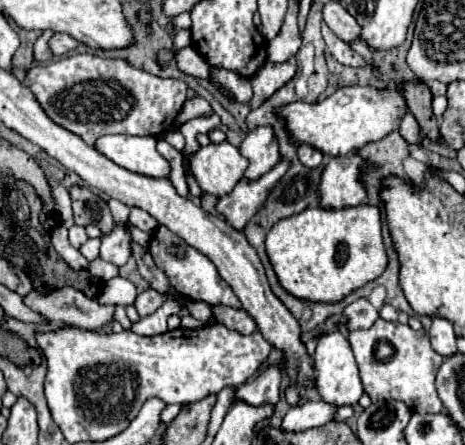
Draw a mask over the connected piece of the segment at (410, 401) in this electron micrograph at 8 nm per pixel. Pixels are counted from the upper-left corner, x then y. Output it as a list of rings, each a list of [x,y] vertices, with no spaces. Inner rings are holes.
[[[378,318],[366,330],[348,332],[348,342],[352,346],[352,352],[360,370],[364,392],[370,396],[372,402],[394,398],[394,400],[404,402],[408,408],[412,408],[418,414],[438,414],[444,410],[434,386],[436,372],[440,364],[444,362],[444,358],[440,354],[434,354],[426,330],[416,332],[408,324],[386,322]],[[380,342],[388,342],[394,348],[390,358],[384,358],[384,360],[376,358],[376,346]]]

